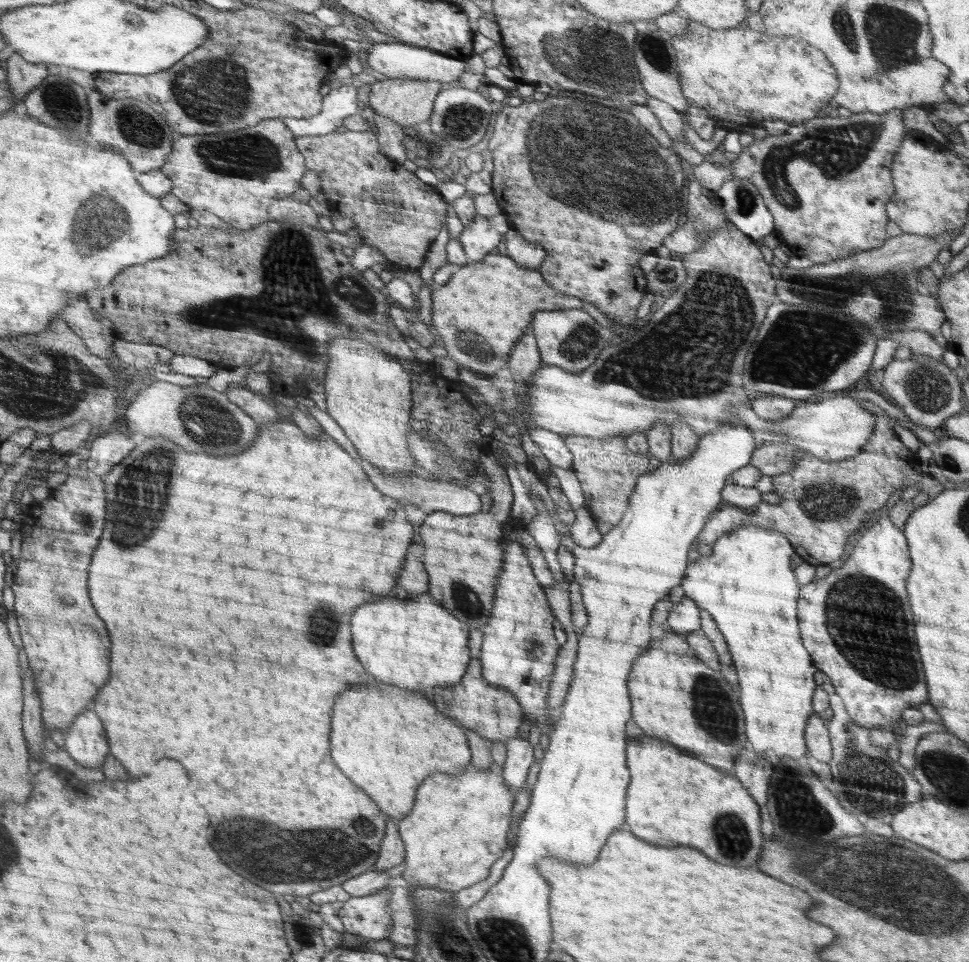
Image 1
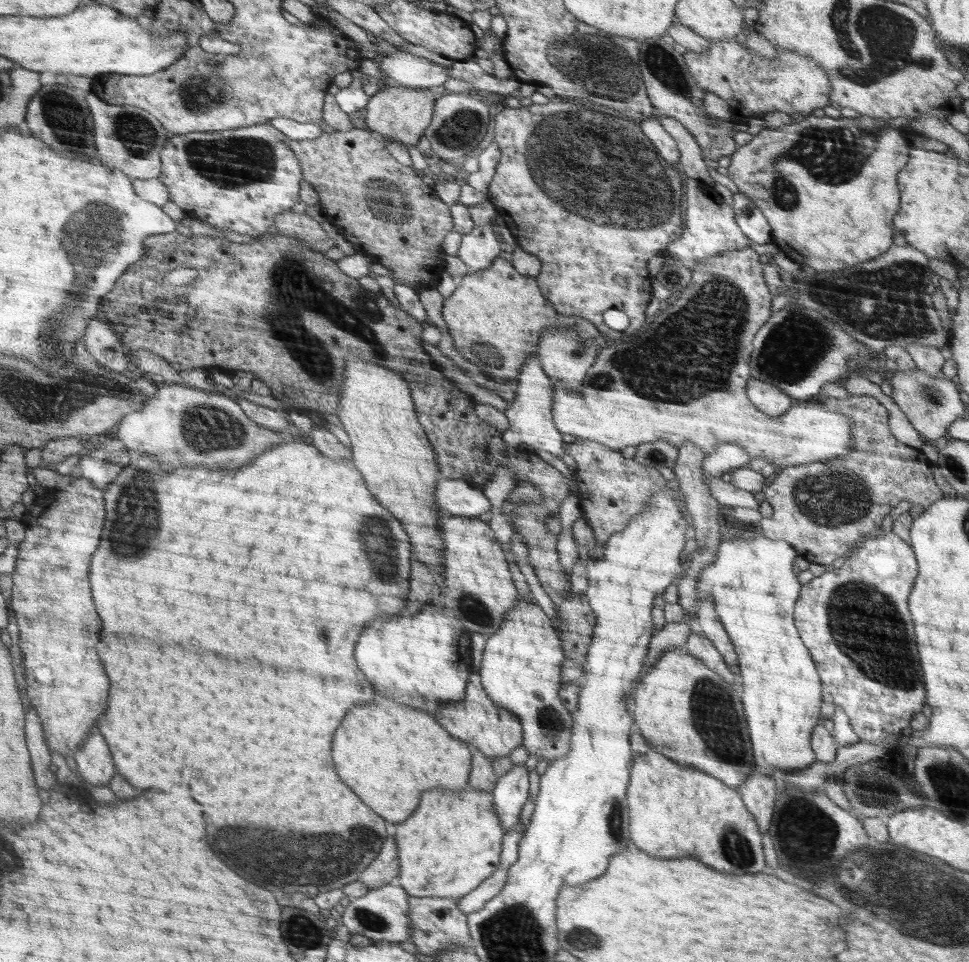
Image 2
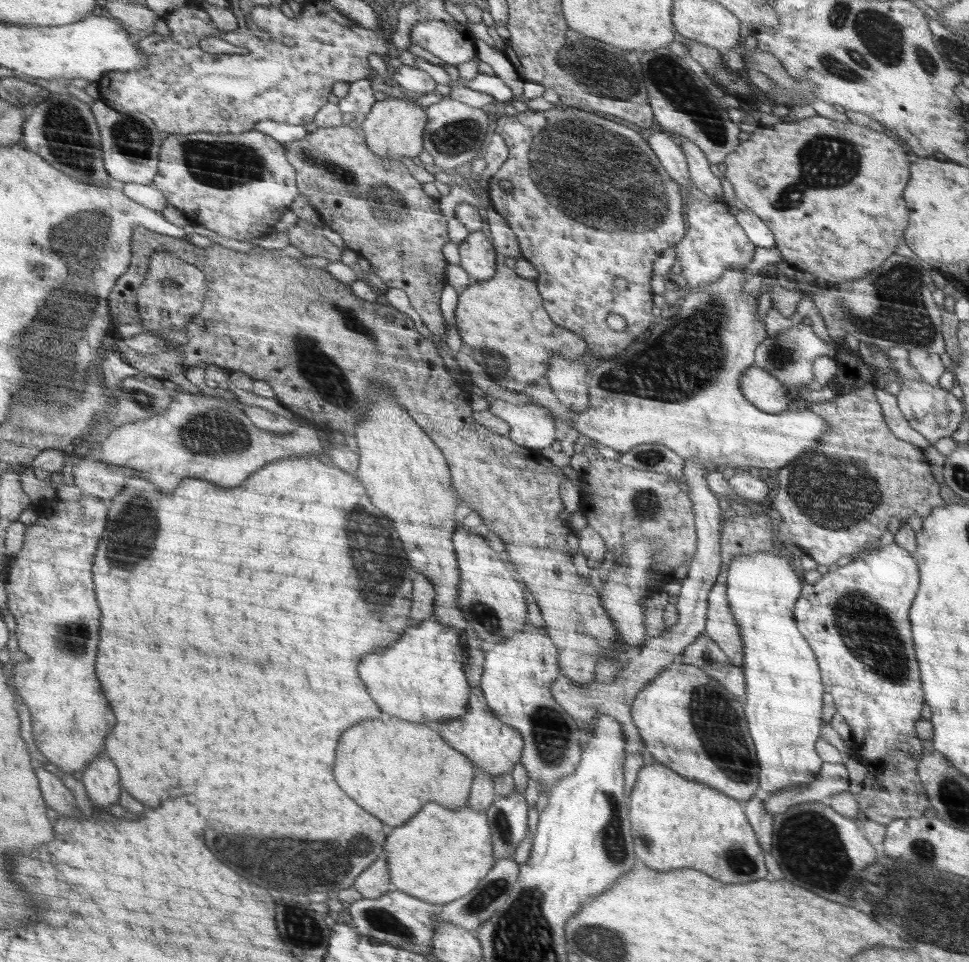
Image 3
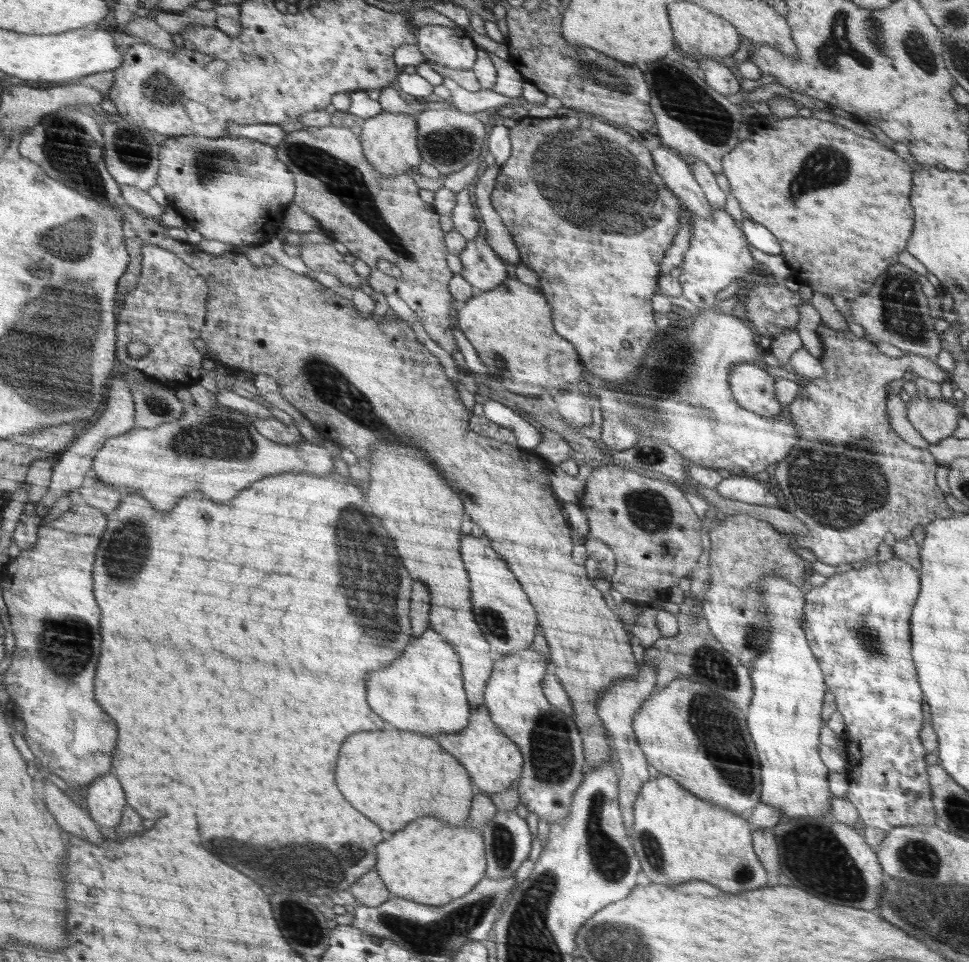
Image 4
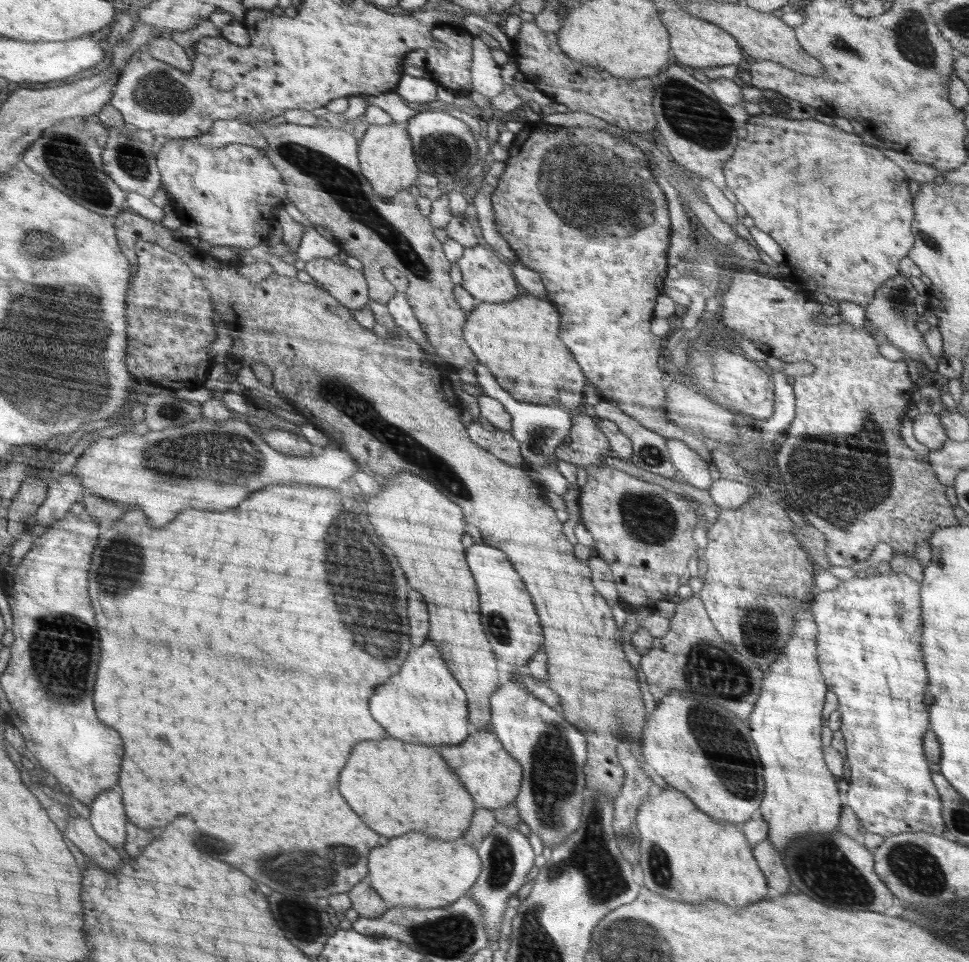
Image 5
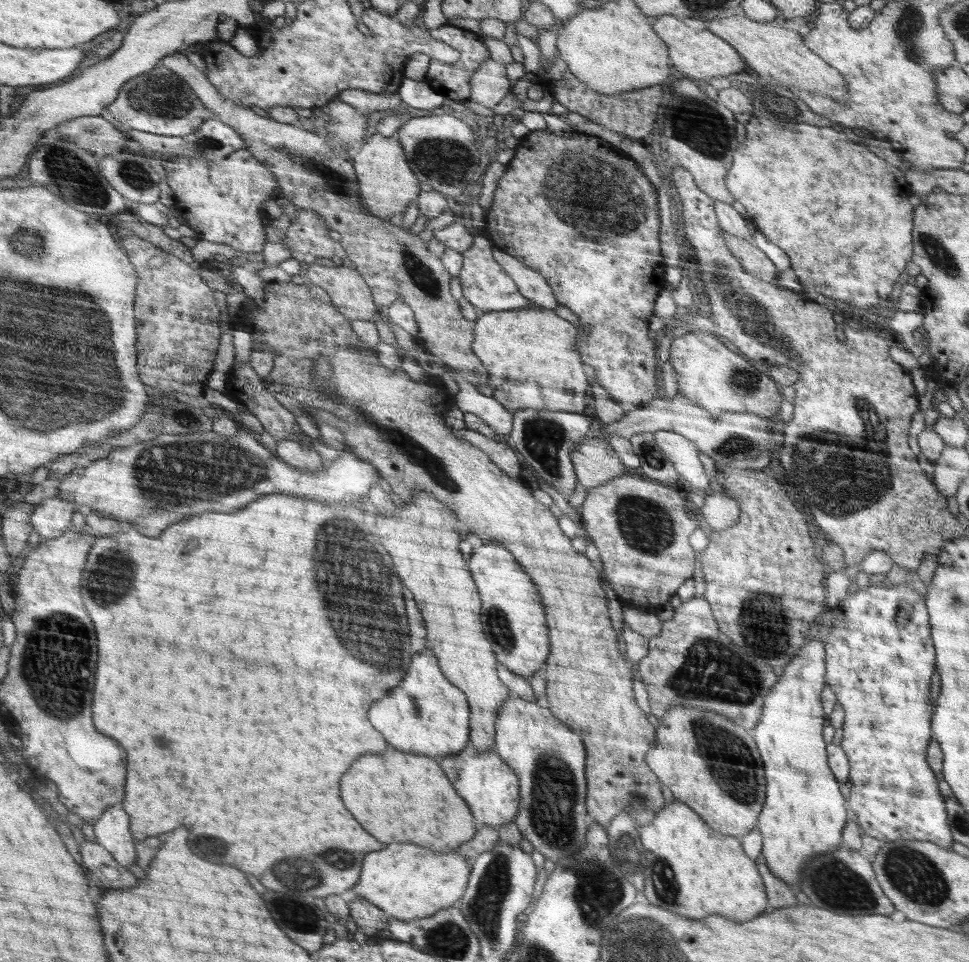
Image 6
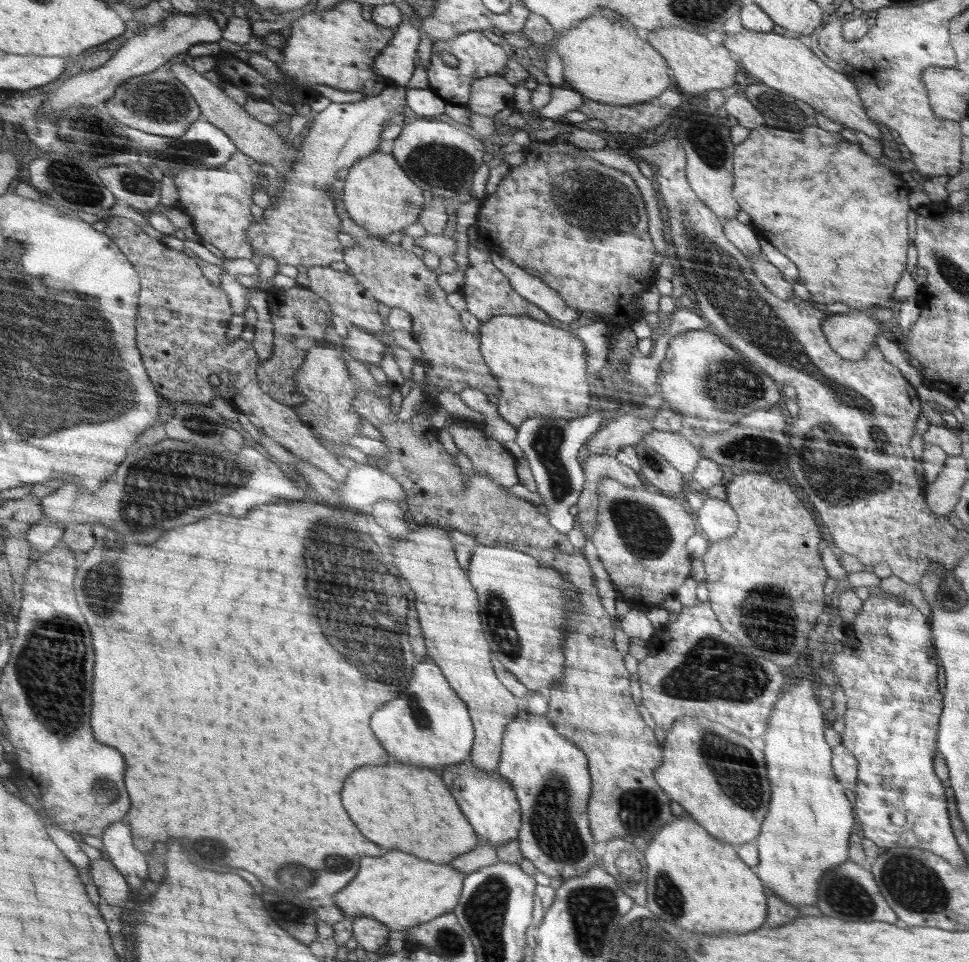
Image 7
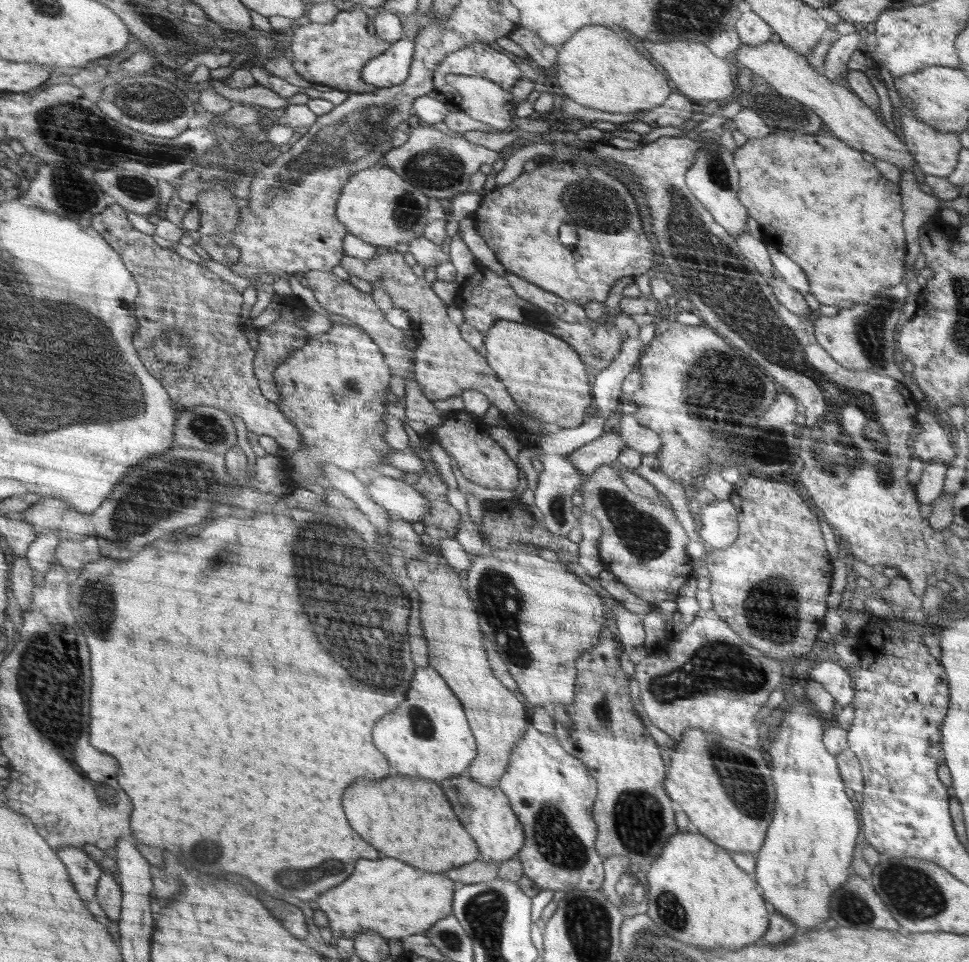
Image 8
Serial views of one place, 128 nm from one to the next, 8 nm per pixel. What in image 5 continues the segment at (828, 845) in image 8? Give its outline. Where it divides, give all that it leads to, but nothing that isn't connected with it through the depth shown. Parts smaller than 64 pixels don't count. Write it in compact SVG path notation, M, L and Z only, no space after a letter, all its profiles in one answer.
M808 605L796 608L794 616L796 632L792 632L792 640L783 647L776 664L769 666L760 704L756 704L752 720L748 720L748 724L752 724L752 740L756 740L756 748L760 748L760 760L764 760L764 776L768 776L768 796L764 796L759 814L768 823L768 841L780 855L798 837L836 830L842 808L837 778L828 772L822 760L820 716L828 688L822 678L822 667L818 668L818 628Z

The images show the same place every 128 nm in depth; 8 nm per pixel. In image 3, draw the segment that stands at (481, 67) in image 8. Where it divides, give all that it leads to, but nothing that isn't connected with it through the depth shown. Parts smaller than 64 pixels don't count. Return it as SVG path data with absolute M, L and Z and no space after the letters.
M421 20L409 34L411 44L418 44L438 56L445 63L458 65L470 62L476 56L474 38L468 30L460 30L442 20Z

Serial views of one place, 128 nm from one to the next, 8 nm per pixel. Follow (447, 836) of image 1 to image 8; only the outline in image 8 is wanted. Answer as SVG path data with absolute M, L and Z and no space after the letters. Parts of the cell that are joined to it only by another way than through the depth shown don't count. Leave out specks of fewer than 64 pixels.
M394 858L360 860L356 872L342 882L342 888L336 886L332 892L324 892L315 901L322 914L328 917L333 946L336 945L336 938L356 938L365 930L376 930L386 940L401 940L412 934L424 934L439 920L450 915L456 888L458 884L452 878L416 870Z

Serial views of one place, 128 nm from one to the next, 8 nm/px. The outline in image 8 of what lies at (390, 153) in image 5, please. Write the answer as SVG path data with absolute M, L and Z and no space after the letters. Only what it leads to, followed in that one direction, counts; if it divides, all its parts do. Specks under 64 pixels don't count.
M380 165L376 168L367 168L357 172L348 179L346 186L340 193L336 215L339 221L346 227L348 233L356 238L361 238L377 248L396 246L400 242L411 243L423 236L428 224L428 199L422 191L416 192L413 184L408 184L390 166Z

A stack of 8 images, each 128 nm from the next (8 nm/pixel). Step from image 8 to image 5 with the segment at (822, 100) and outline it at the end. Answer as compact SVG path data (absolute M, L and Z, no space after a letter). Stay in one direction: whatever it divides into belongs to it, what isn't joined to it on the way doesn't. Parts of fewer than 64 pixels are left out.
M678 3L680 8L711 21L726 29L743 45L744 52L748 53L750 60L774 60L778 64L787 65L796 72L808 74L812 77L821 76L825 71L824 65L809 54L799 43L795 36L795 29L782 21L779 13L760 12L759 9L742 7L736 3L724 5L696 5L694 3Z

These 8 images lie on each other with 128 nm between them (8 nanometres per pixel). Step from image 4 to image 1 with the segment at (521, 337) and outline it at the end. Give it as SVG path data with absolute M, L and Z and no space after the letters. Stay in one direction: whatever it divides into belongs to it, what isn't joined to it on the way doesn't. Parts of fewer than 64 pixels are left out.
M486 255L482 262L469 261L456 267L451 279L444 286L434 286L431 294L432 324L447 352L446 359L436 358L432 367L440 376L453 382L458 381L459 366L468 367L484 377L494 376L506 367L512 349L540 310L580 308L604 328L615 324L597 306L557 291L547 284L539 269L524 268L508 255Z

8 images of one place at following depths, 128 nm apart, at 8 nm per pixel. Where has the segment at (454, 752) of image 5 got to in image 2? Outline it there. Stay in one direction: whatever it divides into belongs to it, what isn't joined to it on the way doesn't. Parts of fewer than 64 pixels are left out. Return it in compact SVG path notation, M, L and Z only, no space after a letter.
M478 672L471 674L470 682L467 683L467 690L462 700L449 700L441 704L432 716L447 729L452 736L466 741L468 745L479 748L479 751L490 760L499 758L499 756L510 756L514 748L518 748L522 742L522 727L519 716L502 708L496 704L483 688L482 677Z

